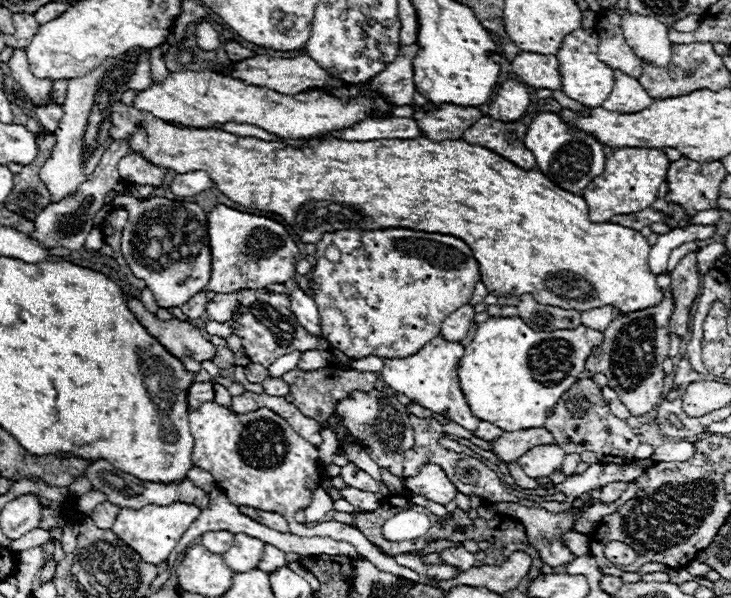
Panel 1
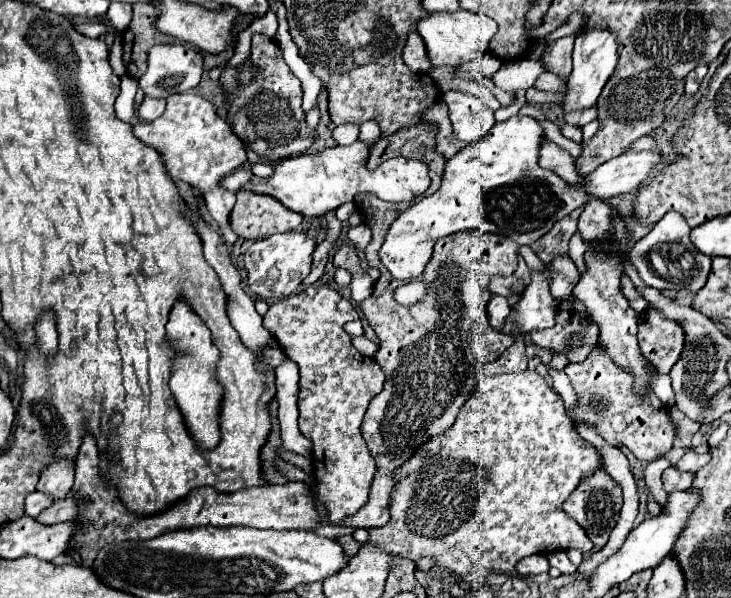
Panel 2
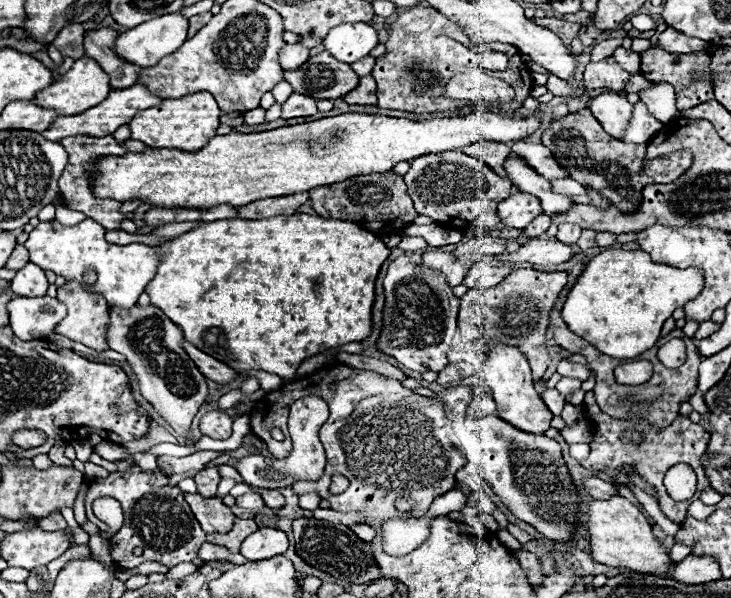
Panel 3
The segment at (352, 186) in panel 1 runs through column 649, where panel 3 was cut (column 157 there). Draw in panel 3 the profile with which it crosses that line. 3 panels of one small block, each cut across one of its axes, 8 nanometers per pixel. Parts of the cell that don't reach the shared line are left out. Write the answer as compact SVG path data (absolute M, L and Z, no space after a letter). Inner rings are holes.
M292 214L292 216L276 216L276 218L262 218L262 220L246 220L246 218L232 218L232 220L214 220L214 222L202 222L202 224L198 224L198 226L194 226L192 230L188 230L188 232L184 232L184 234L180 234L180 236L176 236L176 238L172 238L172 240L166 240L166 242L162 242L162 244L156 244L154 246L154 250L158 252L158 256L160 256L160 268L156 270L156 274L154 274L154 278L146 284L146 294L150 296L150 300L152 300L152 306L156 306L156 308L160 308L182 332L184 332L184 338L190 342L190 344L194 344L196 348L200 348L202 352L206 352L206 354L210 354L210 356L214 356L216 360L220 360L220 362L226 362L228 366L232 366L236 372L242 372L242 370L264 370L264 372L270 372L270 374L276 374L276 376L280 376L280 378L284 378L284 380L288 380L288 378L294 378L294 374L296 374L296 370L298 370L298 366L306 360L306 358L312 358L314 354L320 354L320 352L324 352L324 350L328 350L328 348L336 348L336 346L344 346L344 344L350 344L350 342L360 342L360 340L364 340L366 336L370 336L370 330L372 330L372 322L370 322L370 316L372 316L372 304L374 304L374 280L376 280L376 276L378 276L378 270L380 270L380 266L382 266L382 262L390 256L390 250L386 248L386 244L376 236L376 234L372 234L372 232L368 232L368 230L364 230L364 228L360 228L358 224L352 224L352 222L346 222L346 220L328 220L328 218L320 218L320 216L310 216L310 214Z

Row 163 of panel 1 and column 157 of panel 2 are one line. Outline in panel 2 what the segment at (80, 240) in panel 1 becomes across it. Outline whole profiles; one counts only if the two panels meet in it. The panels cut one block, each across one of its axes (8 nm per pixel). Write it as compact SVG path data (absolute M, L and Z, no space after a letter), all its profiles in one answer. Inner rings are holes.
M146 96L144 102L142 102L142 106L138 108L138 116L144 122L152 122L152 120L160 118L164 114L164 110L166 110L166 100L150 100Z

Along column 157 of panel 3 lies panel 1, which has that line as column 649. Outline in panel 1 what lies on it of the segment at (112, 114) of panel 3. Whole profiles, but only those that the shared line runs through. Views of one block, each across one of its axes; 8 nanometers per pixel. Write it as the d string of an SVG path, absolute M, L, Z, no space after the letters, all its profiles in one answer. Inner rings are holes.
M618 70L616 84L608 100L602 104L602 108L620 114L634 114L648 108L650 104L652 104L652 96L642 88L642 84L636 78Z

